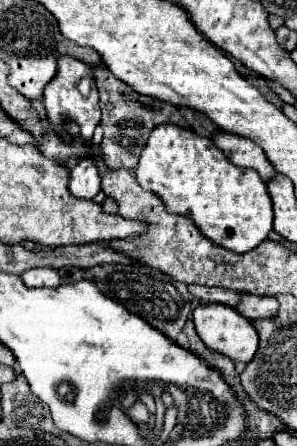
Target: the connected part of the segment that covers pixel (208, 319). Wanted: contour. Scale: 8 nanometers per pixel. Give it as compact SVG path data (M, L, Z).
M219 303L199 305L193 311L193 321L195 321L197 335L203 339L203 343L209 349L219 351L219 353L231 357L233 361L241 361L241 363L249 363L253 359L253 355L257 353L257 347L259 347L257 329L247 317L237 313L237 309L233 309L229 305L219 305Z

